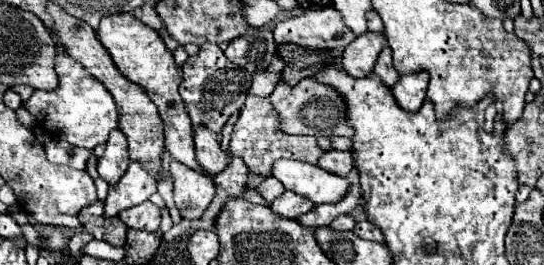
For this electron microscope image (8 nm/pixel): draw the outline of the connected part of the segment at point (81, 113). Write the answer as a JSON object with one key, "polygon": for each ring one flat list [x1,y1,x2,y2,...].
{"polygon":[[57,44,55,72,59,78,57,88,53,92,35,90,33,96,23,102,23,106,35,116,35,120,45,132,61,140,67,140,73,146,93,150,97,144,107,142,107,134,113,128,119,128,119,114,113,96,79,62,71,60,71,56,67,56,67,50,61,44]]}

